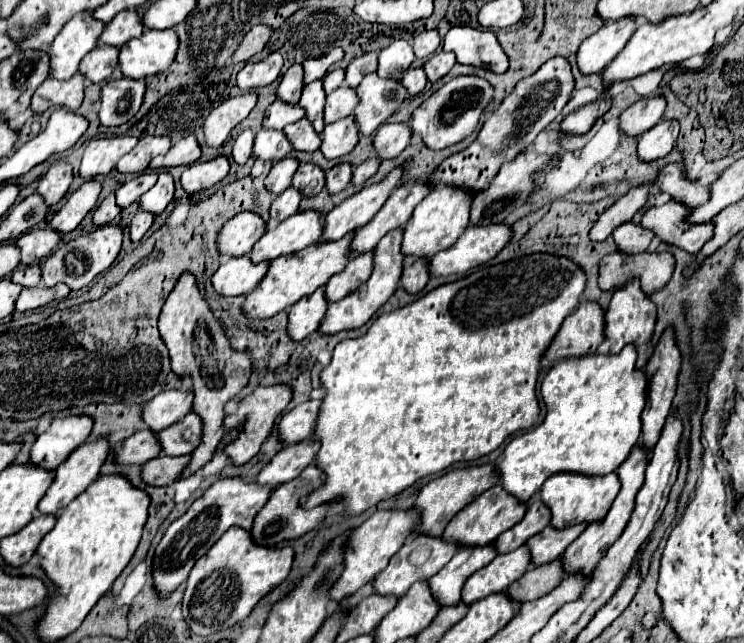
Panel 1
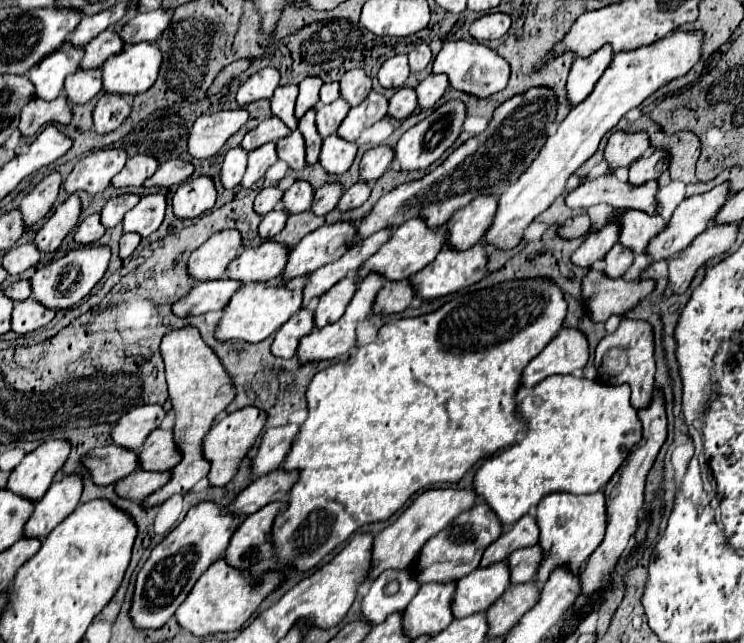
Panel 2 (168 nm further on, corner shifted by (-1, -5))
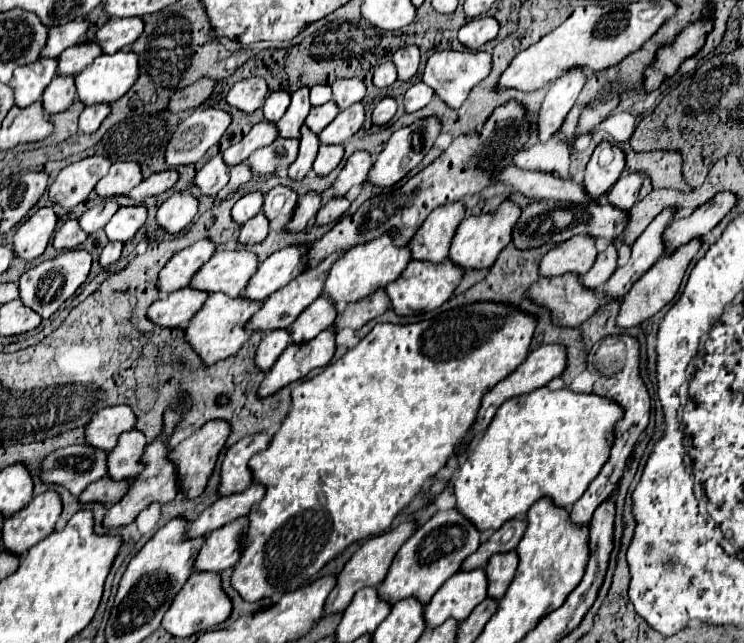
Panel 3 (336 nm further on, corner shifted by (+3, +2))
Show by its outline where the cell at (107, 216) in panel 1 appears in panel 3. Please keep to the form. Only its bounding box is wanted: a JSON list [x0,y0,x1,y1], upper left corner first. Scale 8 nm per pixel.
[52,220,86,250]

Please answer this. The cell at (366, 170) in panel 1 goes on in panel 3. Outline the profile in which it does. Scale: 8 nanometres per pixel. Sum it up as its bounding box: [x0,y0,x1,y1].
[316,198,350,226]

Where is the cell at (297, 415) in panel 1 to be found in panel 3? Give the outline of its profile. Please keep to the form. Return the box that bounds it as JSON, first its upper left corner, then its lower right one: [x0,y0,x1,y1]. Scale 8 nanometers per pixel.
[218,432,272,496]

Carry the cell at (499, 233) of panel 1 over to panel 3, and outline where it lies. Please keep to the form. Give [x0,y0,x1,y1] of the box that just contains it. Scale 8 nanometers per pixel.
[384,260,462,316]

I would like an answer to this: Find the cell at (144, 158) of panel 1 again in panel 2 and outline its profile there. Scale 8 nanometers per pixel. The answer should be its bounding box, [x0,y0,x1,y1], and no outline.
[112,155,158,187]

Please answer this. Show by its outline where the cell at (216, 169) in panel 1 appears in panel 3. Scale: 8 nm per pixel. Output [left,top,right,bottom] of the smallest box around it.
[156,192,198,234]

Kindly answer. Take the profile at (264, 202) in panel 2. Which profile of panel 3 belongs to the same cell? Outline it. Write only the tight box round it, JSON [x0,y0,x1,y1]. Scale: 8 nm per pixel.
[232,192,264,226]

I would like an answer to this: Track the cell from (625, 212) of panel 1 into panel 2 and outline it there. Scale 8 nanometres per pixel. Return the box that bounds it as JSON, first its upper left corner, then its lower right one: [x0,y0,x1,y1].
[572,223,618,267]

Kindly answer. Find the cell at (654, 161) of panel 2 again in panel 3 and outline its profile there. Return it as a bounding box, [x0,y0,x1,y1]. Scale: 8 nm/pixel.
[606,172,644,212]

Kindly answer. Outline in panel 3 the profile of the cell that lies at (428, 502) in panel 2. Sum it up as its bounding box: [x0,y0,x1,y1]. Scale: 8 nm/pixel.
[324,522,414,614]

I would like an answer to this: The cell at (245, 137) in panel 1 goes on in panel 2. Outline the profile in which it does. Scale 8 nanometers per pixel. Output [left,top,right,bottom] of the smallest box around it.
[222,145,248,189]

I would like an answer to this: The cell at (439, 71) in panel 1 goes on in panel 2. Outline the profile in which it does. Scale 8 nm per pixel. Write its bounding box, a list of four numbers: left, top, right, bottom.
[416,75,448,109]

